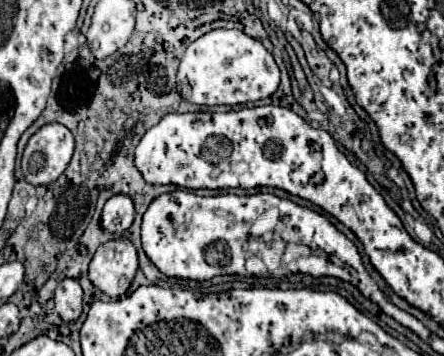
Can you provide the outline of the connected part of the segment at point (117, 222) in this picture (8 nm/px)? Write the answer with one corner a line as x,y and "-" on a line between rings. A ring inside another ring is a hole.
117,194
105,202
103,212
101,212
101,226
107,232
119,232
121,234
133,224
133,218
135,218
135,208
133,208
131,198

